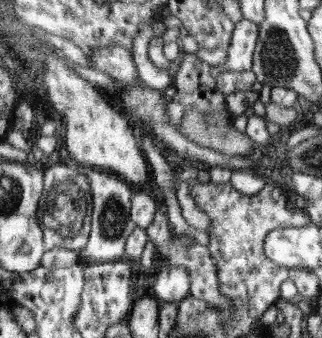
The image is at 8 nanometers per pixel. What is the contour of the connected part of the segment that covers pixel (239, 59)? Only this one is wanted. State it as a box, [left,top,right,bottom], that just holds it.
[212,17,259,78]

